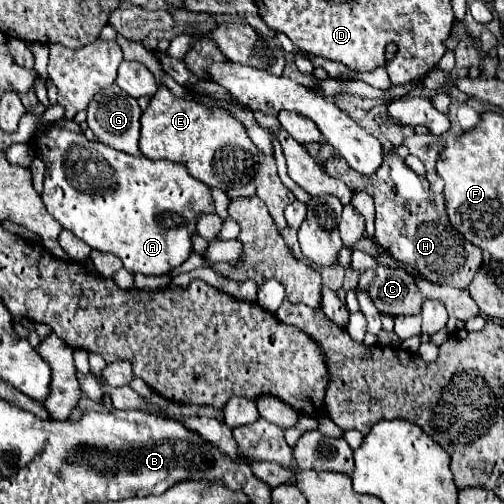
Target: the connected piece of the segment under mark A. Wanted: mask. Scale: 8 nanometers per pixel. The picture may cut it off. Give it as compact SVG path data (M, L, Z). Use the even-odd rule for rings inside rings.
M44 125L34 139L34 153L46 163L42 201L48 213L92 249L112 253L122 259L130 273L164 275L180 267L192 255L192 235L196 233L198 217L202 213L216 213L210 187L194 179L180 163L134 157L110 149L104 143L92 143L80 133L62 131L48 125Z

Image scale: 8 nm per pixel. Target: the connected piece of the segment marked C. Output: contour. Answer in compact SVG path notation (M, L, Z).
M380 265L360 275L358 287L368 293L376 309L384 315L418 315L422 311L422 295L414 285L414 277L404 269Z

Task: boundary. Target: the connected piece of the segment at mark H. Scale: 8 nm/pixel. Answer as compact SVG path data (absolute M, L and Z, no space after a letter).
M384 153L384 165L372 177L360 177L360 173L356 173L354 169L348 169L348 163L342 157L328 161L324 165L324 169L330 177L342 179L352 191L366 191L374 197L374 203L376 203L376 241L386 251L390 251L390 255L394 255L402 263L408 263L410 267L414 267L422 277L426 277L432 283L450 285L456 289L468 289L468 285L472 283L474 275L478 273L478 269L482 265L482 251L458 235L458 231L450 225L448 215L444 211L444 197L432 195L428 181L424 177L416 175L412 169L408 169L404 159L400 159L396 153Z

